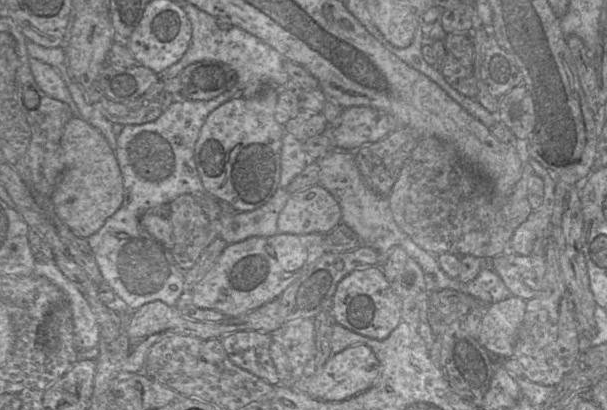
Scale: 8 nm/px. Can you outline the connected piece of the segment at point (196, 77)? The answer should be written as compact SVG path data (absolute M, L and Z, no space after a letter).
M199 61L185 67L177 76L188 100L207 101L231 90L237 83L236 72L218 61Z

